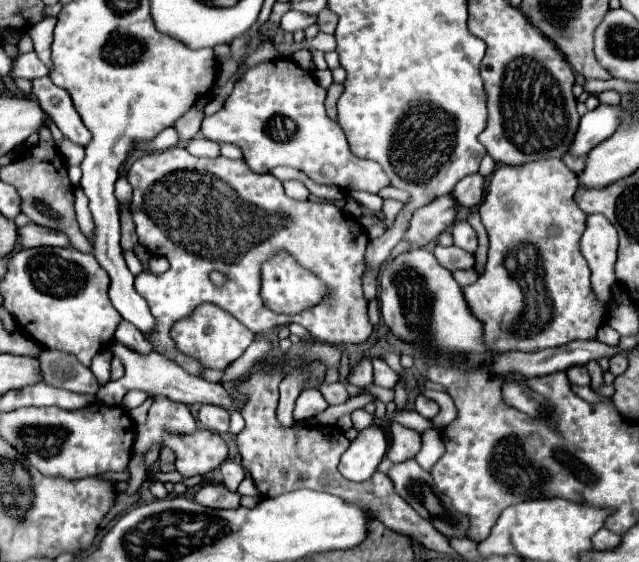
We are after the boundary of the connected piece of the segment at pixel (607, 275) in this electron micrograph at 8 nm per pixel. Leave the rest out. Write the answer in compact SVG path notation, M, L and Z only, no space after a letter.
M587 216L585 232L579 240L579 250L591 268L591 282L595 296L613 310L611 304L611 286L617 282L615 278L615 258L617 258L617 230L613 224L601 216Z

